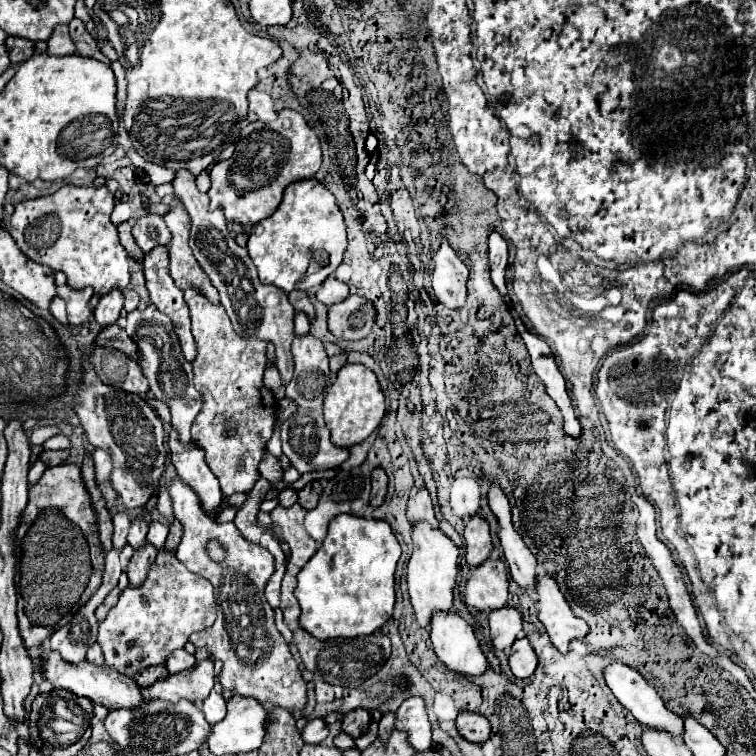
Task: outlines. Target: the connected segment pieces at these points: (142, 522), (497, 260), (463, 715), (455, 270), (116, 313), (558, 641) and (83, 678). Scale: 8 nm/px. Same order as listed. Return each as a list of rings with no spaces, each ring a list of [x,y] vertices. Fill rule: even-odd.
[[[142,515],[132,519],[132,527],[130,527],[130,533],[128,533],[128,543],[136,549],[138,545],[142,545],[142,541],[146,541],[146,533],[148,533],[146,519]]]
[[[496,231],[490,233],[488,245],[490,245],[490,249],[488,249],[488,259],[490,259],[492,283],[494,283],[494,287],[502,293],[504,301],[510,303],[510,301],[508,301],[508,293],[506,293],[506,279],[504,279],[504,269],[506,269],[506,265],[508,265],[508,245],[506,245],[506,241],[504,241]]]
[[[460,711],[458,719],[456,719],[456,727],[460,731],[460,735],[470,741],[470,743],[484,743],[490,739],[490,721],[478,713],[470,713],[470,711]]]
[[[442,237],[442,245],[434,257],[432,285],[436,285],[434,295],[450,309],[460,309],[466,301],[466,281],[468,267],[460,261],[456,251],[450,247],[448,239]]]
[[[114,289],[114,293],[108,293],[106,297],[100,299],[98,307],[94,309],[94,317],[98,321],[100,327],[108,327],[114,325],[120,317],[120,311],[124,307],[124,295],[120,291]]]
[[[544,575],[536,585],[538,593],[538,619],[544,623],[550,641],[560,653],[568,653],[568,647],[574,639],[584,639],[590,631],[588,623],[576,617],[560,593],[552,577]]]
[[[46,651],[42,659],[44,659],[44,679],[50,681],[54,685],[54,689],[68,689],[70,693],[88,697],[92,703],[104,705],[110,711],[112,709],[138,709],[140,705],[144,705],[148,701],[142,695],[142,687],[132,677],[126,677],[126,675],[118,673],[116,669],[110,669],[108,665],[98,667],[88,661],[70,665],[68,661],[62,661],[62,657],[58,657],[58,653],[54,653],[54,651]]]

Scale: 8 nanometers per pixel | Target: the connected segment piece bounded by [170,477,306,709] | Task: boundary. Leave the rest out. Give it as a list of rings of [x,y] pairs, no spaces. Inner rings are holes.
[[[178,477],[170,487],[174,505],[174,517],[184,525],[184,537],[176,549],[178,559],[196,575],[202,575],[214,585],[218,619],[210,629],[198,631],[190,637],[196,647],[206,647],[214,659],[224,663],[220,683],[238,695],[248,695],[260,701],[274,703],[284,709],[304,709],[306,705],[306,683],[298,671],[284,637],[276,629],[274,609],[264,597],[264,585],[274,573],[274,557],[268,549],[246,541],[234,523],[216,523],[202,513],[198,497]],[[216,539],[226,557],[222,563],[212,561],[208,555],[208,543]]]

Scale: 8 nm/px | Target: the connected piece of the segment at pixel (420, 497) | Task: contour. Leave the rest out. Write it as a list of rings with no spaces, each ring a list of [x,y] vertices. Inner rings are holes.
[[[420,489],[416,491],[410,499],[408,499],[408,521],[412,525],[420,523],[420,521],[426,521],[430,523],[432,527],[438,527],[438,521],[434,517],[434,507],[432,507],[432,501],[430,501],[430,495],[426,489]]]

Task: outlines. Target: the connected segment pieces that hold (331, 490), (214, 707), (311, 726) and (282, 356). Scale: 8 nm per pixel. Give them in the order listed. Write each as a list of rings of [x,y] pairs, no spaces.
[[[360,467],[350,471],[338,471],[332,479],[326,481],[324,491],[316,509],[306,513],[304,527],[314,541],[324,541],[328,523],[340,513],[364,515],[370,505],[370,477],[362,473]]]
[[[212,691],[208,695],[208,699],[202,703],[202,711],[206,715],[206,721],[210,725],[216,725],[218,721],[222,721],[226,717],[226,701],[224,701],[224,697],[220,693]]]
[[[312,719],[308,721],[308,725],[302,731],[302,739],[304,743],[322,743],[328,737],[328,725],[324,719]]]
[[[188,169],[176,171],[176,177],[172,181],[174,195],[180,199],[180,203],[186,207],[192,219],[192,233],[190,233],[190,249],[204,269],[204,273],[210,277],[212,285],[220,293],[220,303],[224,305],[234,331],[240,337],[258,337],[258,339],[270,339],[276,347],[276,367],[282,375],[282,387],[276,391],[276,399],[284,397],[284,385],[294,377],[294,361],[290,353],[290,345],[294,339],[294,307],[290,305],[286,293],[274,285],[264,285],[258,281],[256,265],[252,263],[248,251],[232,239],[228,231],[226,217],[220,209],[210,211],[208,209],[208,195],[200,193],[194,183],[194,175]]]

